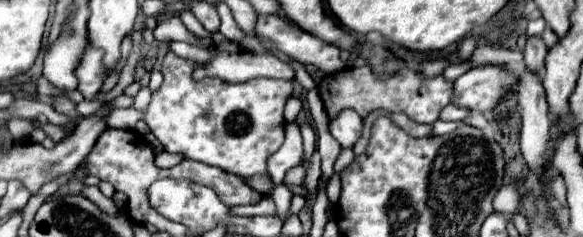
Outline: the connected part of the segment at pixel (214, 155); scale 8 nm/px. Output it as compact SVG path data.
M168 51L162 63L164 83L152 95L148 109L144 113L134 107L114 109L104 117L106 127L134 129L134 123L144 119L168 153L178 153L184 159L196 159L240 177L268 175L266 161L284 143L284 107L292 93L292 81L254 79L232 85L220 79L194 81L192 71L194 61L186 61Z

